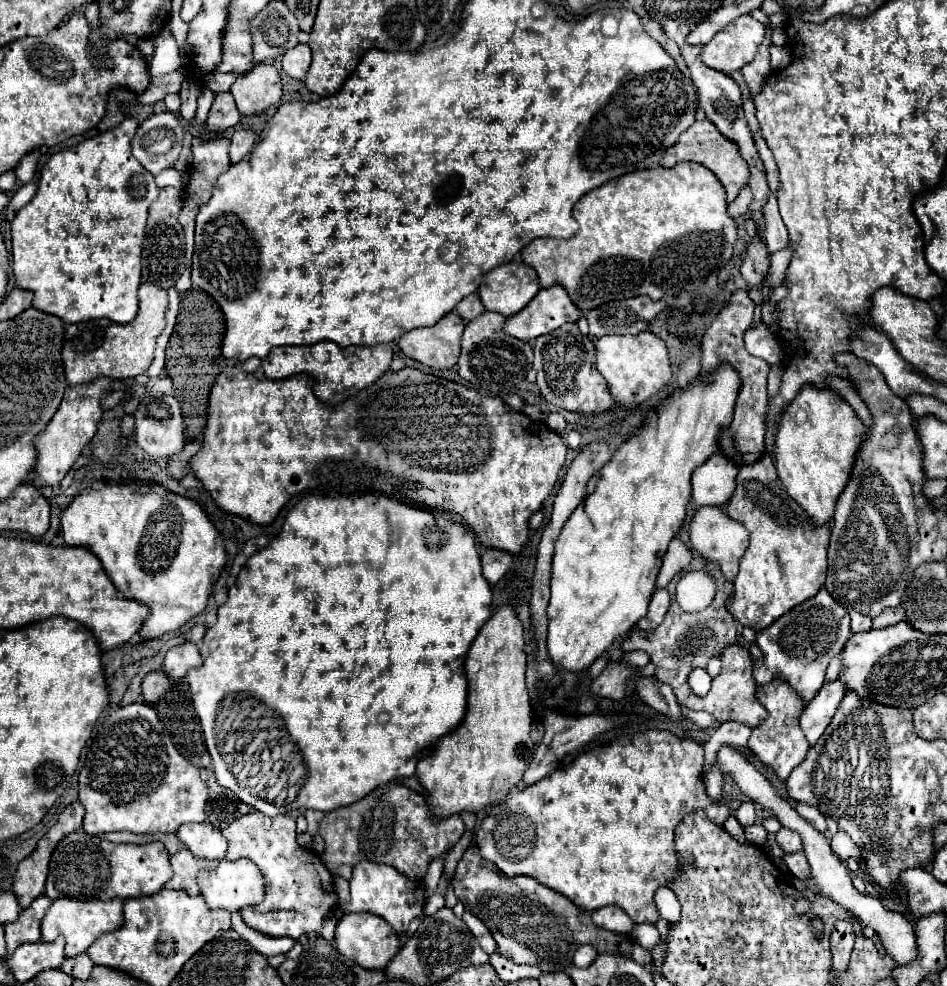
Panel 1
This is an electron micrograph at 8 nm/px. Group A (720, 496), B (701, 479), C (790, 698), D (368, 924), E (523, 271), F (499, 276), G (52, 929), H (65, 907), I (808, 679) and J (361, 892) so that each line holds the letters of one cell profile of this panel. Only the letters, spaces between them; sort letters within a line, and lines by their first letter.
A B
C
D
E F
G H
I
J

